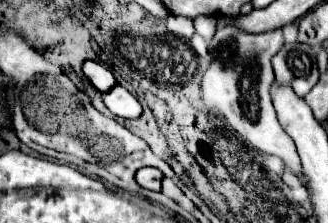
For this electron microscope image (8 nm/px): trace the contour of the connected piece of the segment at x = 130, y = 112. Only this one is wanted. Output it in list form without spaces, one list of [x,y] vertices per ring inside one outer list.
[[[115,85],[111,87],[111,91],[103,93],[103,103],[117,117],[137,119],[141,115],[141,103],[121,85]]]

